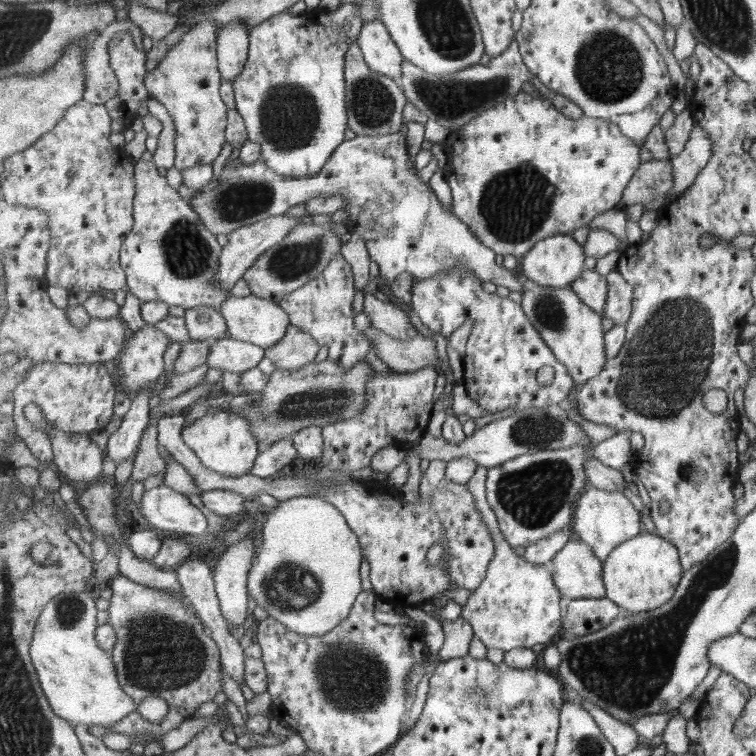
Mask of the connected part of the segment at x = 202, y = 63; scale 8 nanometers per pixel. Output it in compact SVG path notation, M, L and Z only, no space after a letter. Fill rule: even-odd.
M205 18L183 35L155 70L146 74L146 87L151 98L165 105L175 119L174 165L180 169L215 162L223 152L223 144L228 142L226 128L229 108L220 91L224 78L219 68L219 33L217 22Z

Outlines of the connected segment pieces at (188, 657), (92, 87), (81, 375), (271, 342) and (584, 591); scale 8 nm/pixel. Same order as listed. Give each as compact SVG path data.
M122 572L111 581L113 594L107 622L117 631L117 644L111 653L123 690L138 704L149 697L163 698L167 700L170 710L169 715L159 724L149 723L135 711L113 728L92 727L92 732L98 737L110 733L128 737L149 733L150 736L165 735L179 728L187 719L194 718L203 702L213 701L223 691L220 654L215 654L216 640L198 613L188 609L181 597L139 584Z
M129 19L112 23L103 29L87 47L84 47L84 67L87 90L84 99L91 104L105 105L108 100L117 96L120 82L110 63L110 42L120 32L132 34L136 47L143 51L142 28L136 26Z
M36 363L13 392L17 434L25 439L27 446L35 456L35 461L53 460L52 439L35 435L31 422L25 418L25 406L35 403L40 407L44 418L55 425L56 430L73 433L94 432L104 429L113 418L117 386L113 375L100 363L73 365L66 363Z
M252 294L245 298L231 295L220 308L220 313L226 318L229 336L264 349L274 347L287 334L291 325L289 313L281 305Z
M571 540L554 558L554 581L566 601L605 598L604 562L590 544Z

